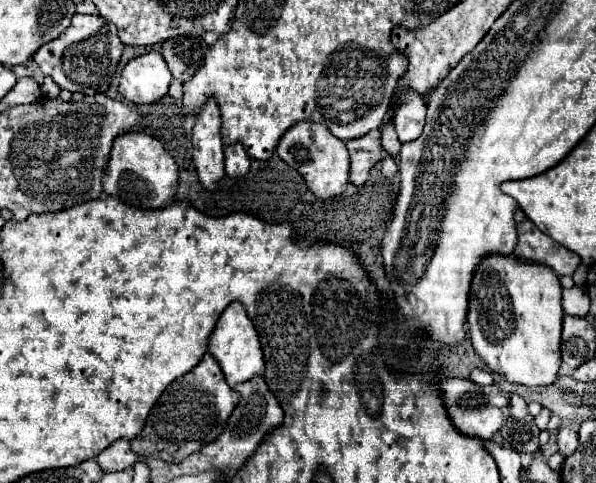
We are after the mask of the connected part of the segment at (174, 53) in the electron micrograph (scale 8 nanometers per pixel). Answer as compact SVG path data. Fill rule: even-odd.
M183 36L183 38L171 38L161 44L161 54L167 62L167 68L171 70L173 78L181 84L187 82L201 66L207 52L207 44L203 38L195 36Z

